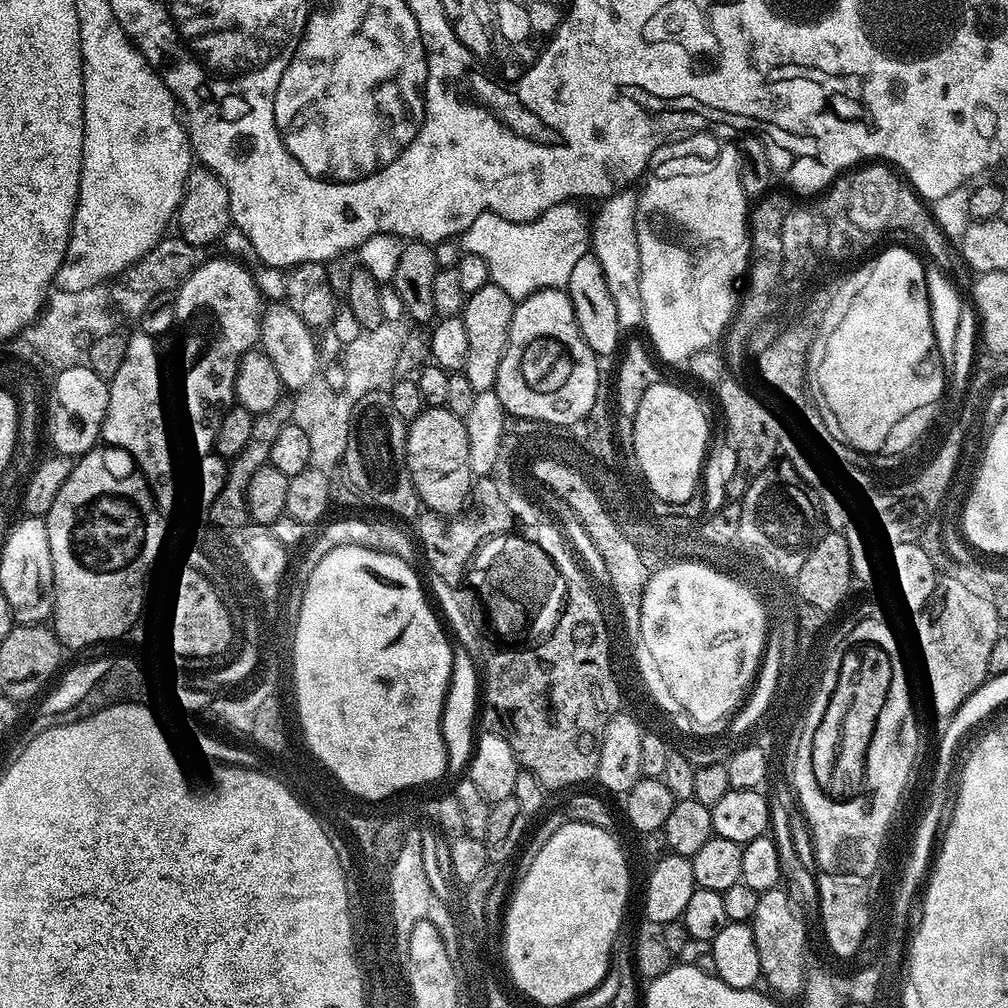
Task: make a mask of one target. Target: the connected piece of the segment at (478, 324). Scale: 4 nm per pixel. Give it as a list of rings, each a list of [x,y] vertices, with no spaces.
[[[486,283],[481,289],[465,299],[463,318],[466,322],[466,335],[468,336],[468,356],[464,373],[470,378],[470,386],[474,386],[477,392],[491,392],[495,389],[498,378],[498,366],[502,366],[502,354],[506,354],[508,335],[510,334],[510,322],[514,301],[502,286]]]

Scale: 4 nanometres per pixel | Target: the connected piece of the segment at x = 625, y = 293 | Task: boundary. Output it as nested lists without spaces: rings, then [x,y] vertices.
[[[635,191],[615,192],[607,197],[594,212],[591,221],[592,238],[591,255],[602,262],[602,274],[606,274],[606,286],[610,286],[610,298],[614,298],[614,306],[618,310],[618,322],[621,329],[639,329],[644,323],[642,310],[642,294],[640,293],[640,255],[638,254],[638,234],[636,233]]]

